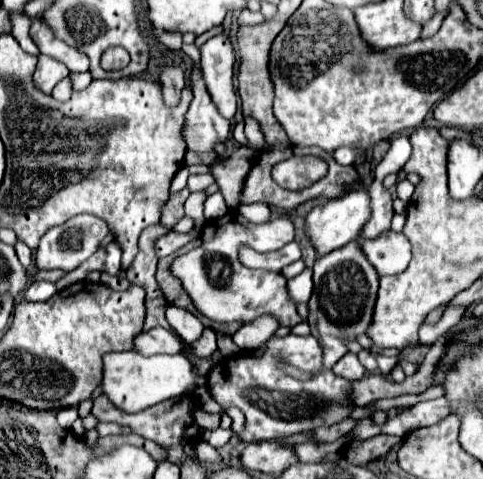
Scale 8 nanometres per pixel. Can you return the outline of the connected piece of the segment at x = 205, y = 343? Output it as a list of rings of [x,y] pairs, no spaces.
[[[204,328],[202,336],[190,344],[190,352],[196,358],[210,358],[216,352],[216,334],[210,328]]]

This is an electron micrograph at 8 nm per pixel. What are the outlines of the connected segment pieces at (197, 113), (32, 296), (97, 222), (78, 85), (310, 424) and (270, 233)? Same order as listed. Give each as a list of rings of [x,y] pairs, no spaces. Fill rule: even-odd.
[[[196,66],[192,68],[188,82],[194,92],[194,98],[186,114],[184,138],[190,150],[208,152],[214,148],[216,142],[224,142],[228,138],[230,122],[224,116],[220,116],[216,104],[210,100],[202,72]]]
[[[36,282],[36,284],[30,284],[24,292],[24,300],[30,300],[30,302],[44,302],[44,300],[50,300],[54,294],[56,294],[56,286],[50,284],[50,282]]]
[[[80,214],[80,216],[74,216],[70,218],[66,224],[62,226],[56,226],[52,230],[48,230],[42,240],[40,240],[40,246],[34,254],[34,264],[38,270],[74,270],[78,268],[86,258],[90,258],[96,250],[98,250],[98,244],[108,236],[108,226],[106,222],[102,222],[100,218],[96,216],[90,216],[90,214]]]
[[[70,72],[70,80],[72,80],[72,90],[82,90],[92,82],[92,76],[90,72],[82,72],[82,74]]]
[[[272,336],[266,342],[266,350],[262,354],[254,352],[238,352],[236,356],[222,358],[210,372],[208,372],[208,390],[210,396],[220,404],[222,410],[228,410],[232,406],[238,406],[246,416],[246,428],[240,434],[240,440],[244,442],[262,442],[262,440],[274,440],[274,438],[286,438],[298,432],[312,432],[318,426],[332,426],[344,418],[350,416],[354,410],[350,402],[350,382],[344,378],[338,378],[332,370],[322,370],[322,346],[314,336]],[[286,358],[290,364],[298,366],[300,370],[316,374],[312,380],[298,382],[290,376],[286,376],[278,366],[276,360]]]
[[[234,210],[222,218],[216,218],[214,222],[206,222],[200,240],[202,244],[198,248],[174,258],[172,262],[172,274],[182,280],[182,286],[198,312],[210,320],[220,322],[248,324],[266,312],[276,314],[284,326],[296,326],[302,322],[302,316],[296,310],[296,302],[288,294],[286,278],[280,272],[258,272],[242,266],[238,260],[238,248],[242,244],[254,248],[256,252],[270,252],[292,242],[294,226],[286,216],[266,224],[252,224]]]

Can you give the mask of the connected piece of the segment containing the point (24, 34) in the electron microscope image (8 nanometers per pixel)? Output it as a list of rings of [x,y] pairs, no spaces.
[[[10,12],[10,22],[12,22],[12,36],[18,40],[24,52],[34,54],[34,42],[30,40],[30,18],[20,12]]]

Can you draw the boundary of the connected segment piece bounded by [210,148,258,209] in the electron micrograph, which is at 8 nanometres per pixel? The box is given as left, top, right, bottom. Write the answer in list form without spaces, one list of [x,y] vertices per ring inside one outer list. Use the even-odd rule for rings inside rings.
[[[234,150],[234,156],[224,158],[222,162],[216,162],[210,166],[210,172],[219,186],[229,209],[237,209],[240,206],[240,190],[242,190],[242,178],[246,172],[250,172],[250,166],[254,164],[254,158],[258,156],[256,150]]]

